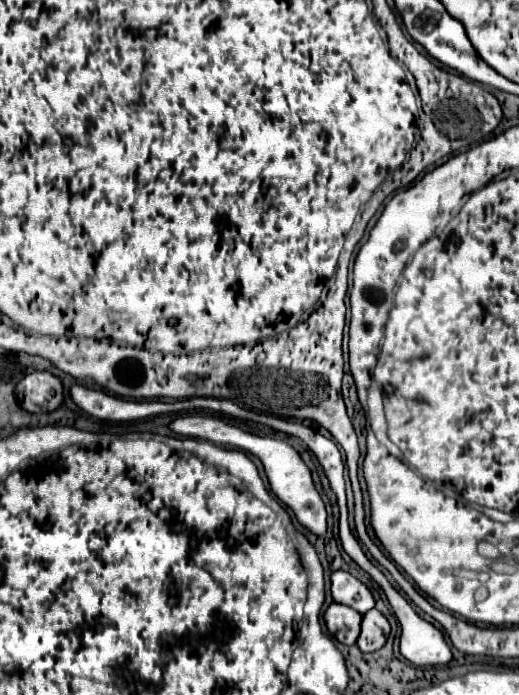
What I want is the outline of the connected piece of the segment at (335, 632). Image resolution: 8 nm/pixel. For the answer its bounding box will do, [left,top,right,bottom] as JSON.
[324,604,362,644]

